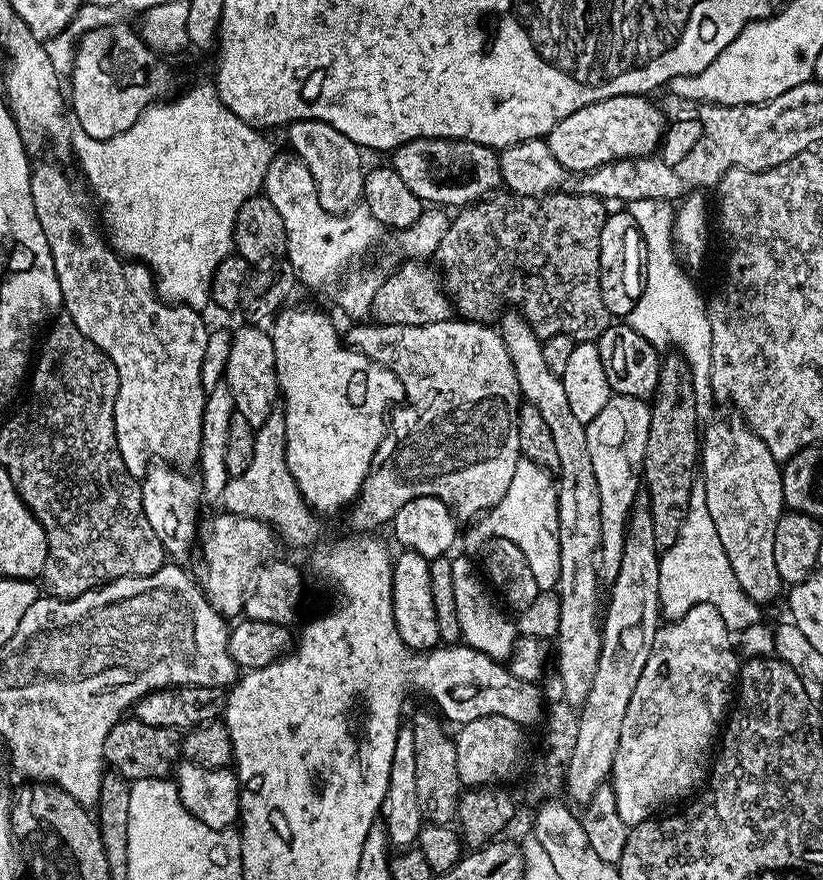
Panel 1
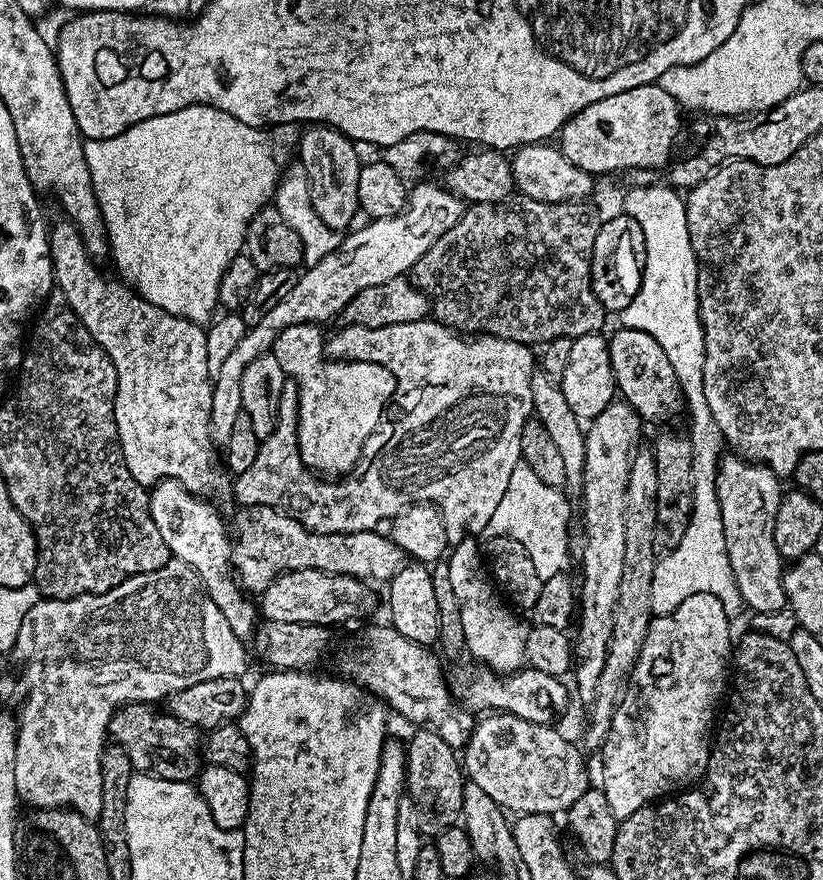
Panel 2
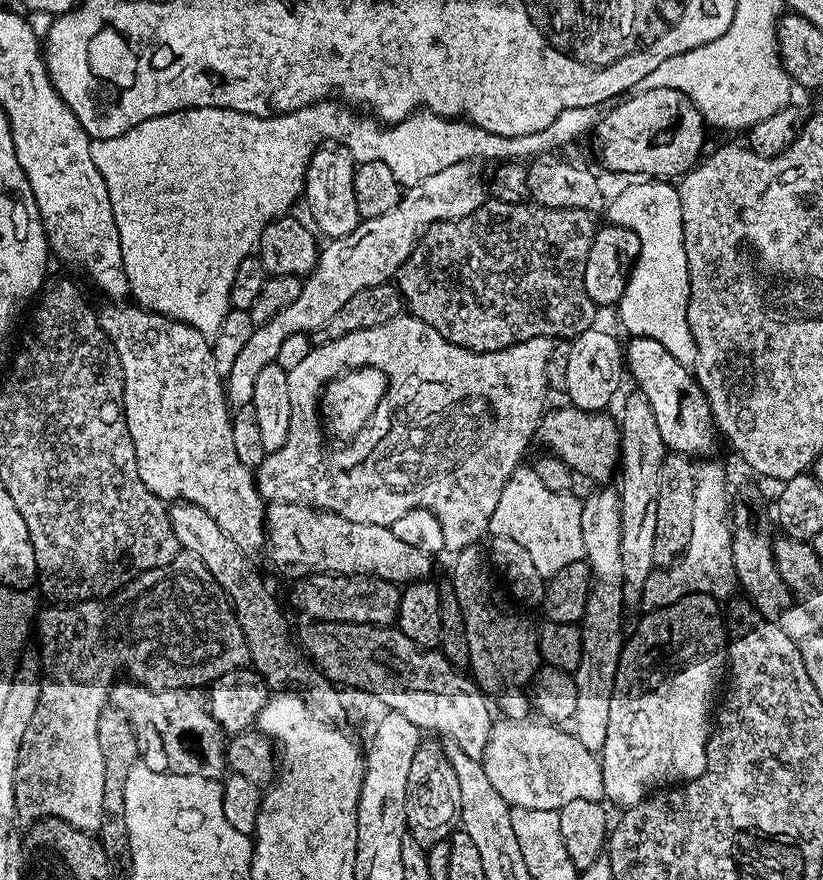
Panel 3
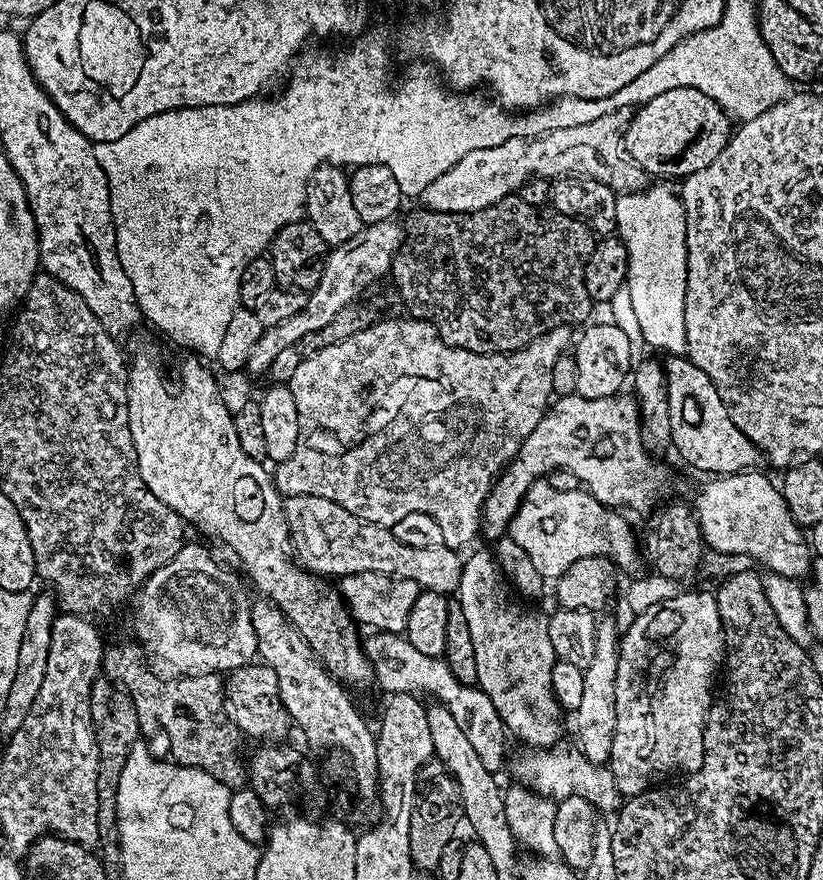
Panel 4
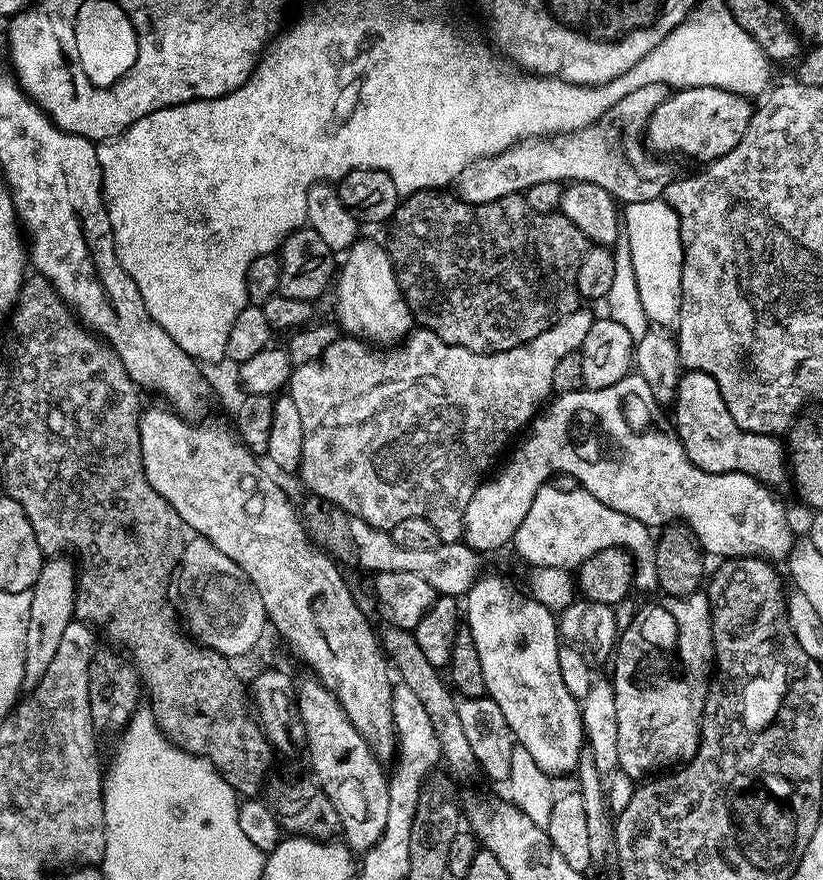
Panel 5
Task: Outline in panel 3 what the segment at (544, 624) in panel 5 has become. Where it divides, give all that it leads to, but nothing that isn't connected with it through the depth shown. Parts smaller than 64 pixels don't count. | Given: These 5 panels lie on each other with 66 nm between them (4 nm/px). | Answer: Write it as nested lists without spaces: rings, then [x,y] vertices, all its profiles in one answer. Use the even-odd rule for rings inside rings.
[[[475,544],[455,553],[456,565],[450,576],[450,583],[458,594],[458,602],[466,618],[470,672],[485,696],[497,696],[500,699],[500,708],[507,719],[527,721],[530,716],[530,696],[527,691],[524,693],[524,687],[527,689],[533,683],[542,664],[537,629],[534,626],[532,628],[531,622],[520,613],[523,611],[514,606],[502,591],[486,563],[485,549],[484,552],[482,549],[480,544]]]

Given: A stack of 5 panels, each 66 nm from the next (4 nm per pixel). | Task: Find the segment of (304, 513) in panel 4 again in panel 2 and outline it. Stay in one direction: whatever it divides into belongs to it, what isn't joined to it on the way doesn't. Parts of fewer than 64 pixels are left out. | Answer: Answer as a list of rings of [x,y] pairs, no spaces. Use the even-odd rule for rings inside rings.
[[[261,504],[255,506],[248,506],[243,509],[244,513],[236,520],[236,532],[234,528],[234,539],[232,540],[232,563],[235,571],[238,573],[238,580],[241,585],[249,593],[252,594],[263,594],[268,587],[270,582],[275,580],[277,575],[281,572],[293,572],[294,570],[322,570],[323,572],[333,572],[335,576],[354,576],[358,580],[365,582],[371,581],[371,576],[376,580],[384,580],[383,582],[390,582],[398,574],[398,570],[402,570],[406,563],[406,557],[404,552],[397,544],[392,540],[391,535],[385,534],[383,531],[373,530],[371,532],[347,532],[346,534],[322,534],[321,532],[311,532],[305,524],[299,524],[293,516],[288,515],[286,512],[281,512],[270,506],[262,506]]]

